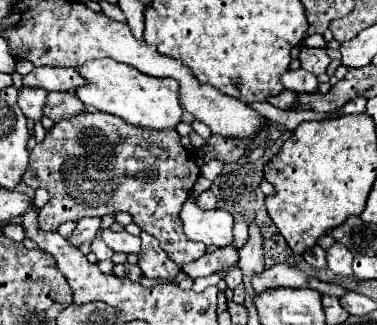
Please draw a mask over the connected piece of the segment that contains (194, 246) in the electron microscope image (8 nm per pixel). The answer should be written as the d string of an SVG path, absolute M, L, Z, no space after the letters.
M83 111L69 119L57 121L47 131L45 139L33 147L23 181L33 189L45 187L51 195L49 203L39 211L41 231L57 231L57 227L65 221L79 221L83 217L103 217L115 211L129 211L133 215L133 221L161 243L169 259L175 261L179 267L185 267L207 251L203 243L195 243L185 237L179 219L181 205L189 197L189 191L195 185L197 177L199 167L183 149L177 131L139 131L137 127L123 123L123 119L119 117L101 111Z

